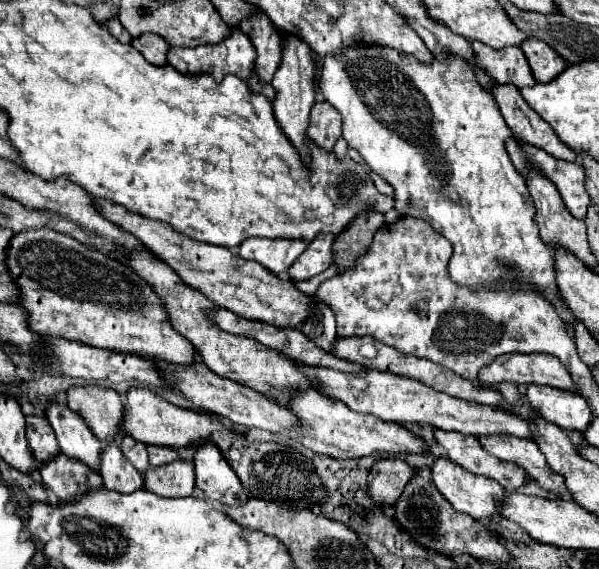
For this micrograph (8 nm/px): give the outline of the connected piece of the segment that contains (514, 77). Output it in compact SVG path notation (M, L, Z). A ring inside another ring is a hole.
M472 42L478 66L484 68L496 84L514 84L518 90L534 86L536 80L530 72L528 60L518 46L494 50L482 42Z

